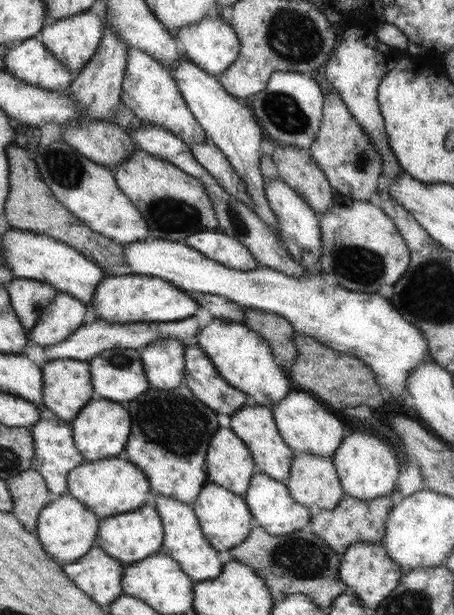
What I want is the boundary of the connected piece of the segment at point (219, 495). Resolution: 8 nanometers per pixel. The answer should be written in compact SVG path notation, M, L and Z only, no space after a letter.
M208 481L200 492L198 499L192 504L194 512L201 522L202 532L210 540L210 544L218 551L230 550L242 544L253 529L254 514L250 512L246 498L231 490Z

